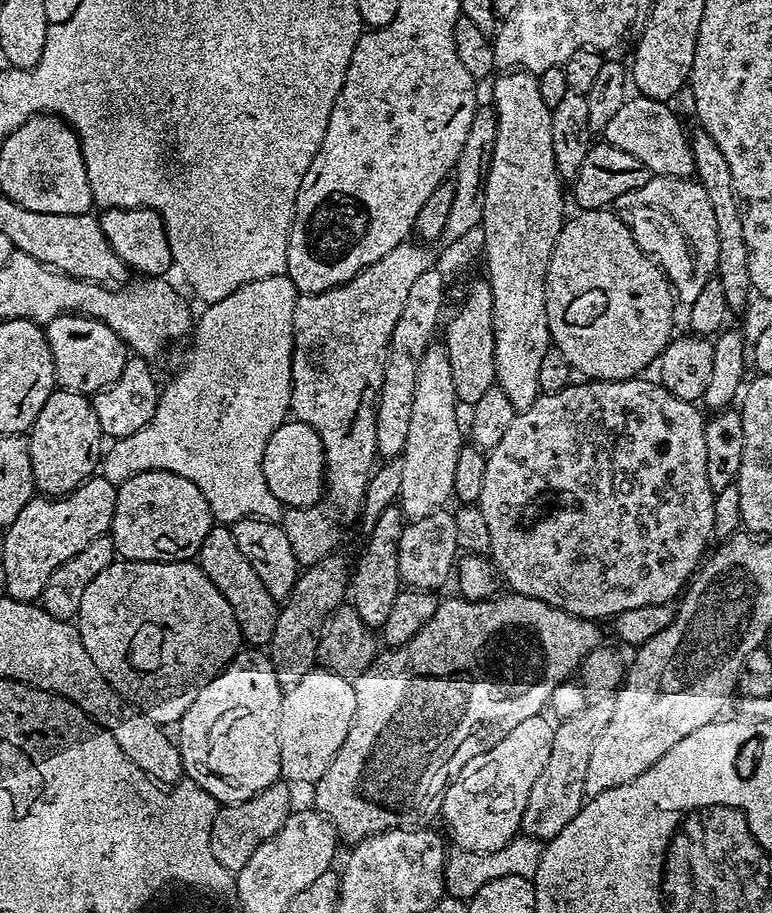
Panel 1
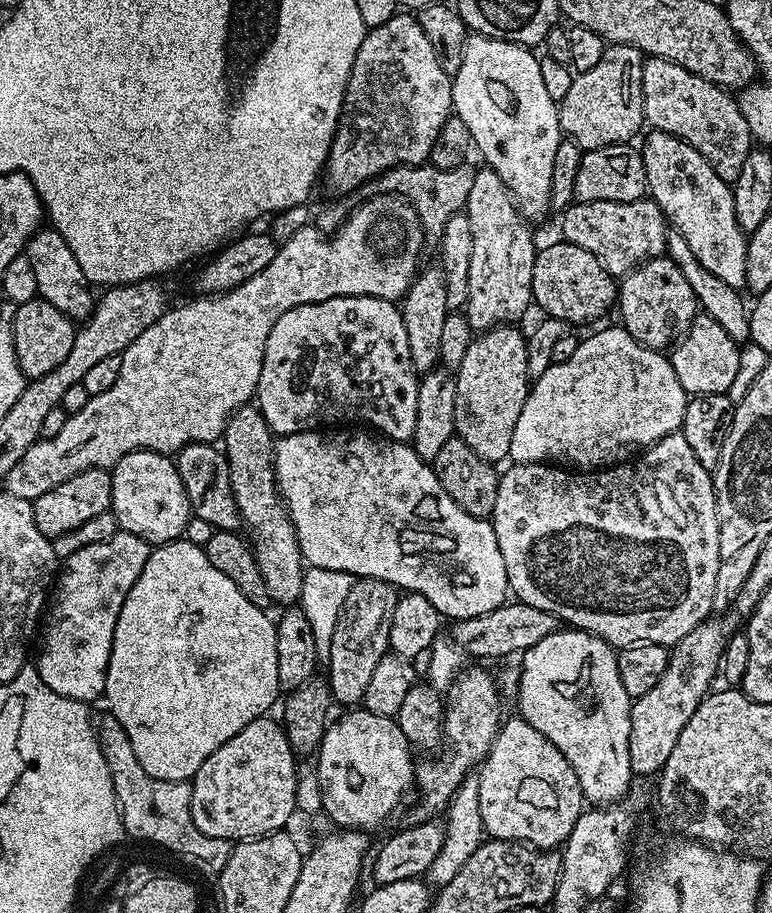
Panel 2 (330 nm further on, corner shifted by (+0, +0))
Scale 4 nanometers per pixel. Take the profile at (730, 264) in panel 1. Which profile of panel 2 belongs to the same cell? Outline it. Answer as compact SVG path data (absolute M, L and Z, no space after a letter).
M653 56L645 59L642 70L642 106L649 129L674 134L688 141L690 146L694 146L694 150L698 150L698 154L702 154L702 158L706 158L706 162L710 162L710 170L714 170L718 178L722 178L727 184L735 184L746 162L746 154L752 152L754 141L750 126L746 126L746 118L742 114L737 97L731 91L706 82L706 78L698 78L698 74L690 74L690 70L674 62Z

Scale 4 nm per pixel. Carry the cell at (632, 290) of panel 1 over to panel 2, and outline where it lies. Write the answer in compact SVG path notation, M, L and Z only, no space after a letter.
M534 268L532 299L545 317L564 320L569 326L596 320L618 300L618 284L605 268Z

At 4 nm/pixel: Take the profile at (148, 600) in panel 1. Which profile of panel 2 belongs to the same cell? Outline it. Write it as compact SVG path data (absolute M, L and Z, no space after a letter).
M187 538L171 540L168 544L161 544L153 547L148 553L148 561L146 566L142 566L142 574L138 574L138 582L134 582L134 586L130 586L130 594L126 594L126 602L122 602L122 614L118 614L118 626L114 626L114 642L110 650L110 662L106 670L106 686L104 687L103 699L108 700L107 711L118 722L122 722L122 730L126 730L126 734L130 738L130 746L134 746L134 758L138 758L138 762L142 766L142 770L146 770L146 774L150 774L150 778L158 778L159 780L179 780L181 782L191 781L196 771L202 766L202 762L206 762L206 758L210 758L210 754L214 754L214 750L218 750L218 746L222 746L222 742L230 742L230 738L234 738L234 734L238 734L238 730L250 726L250 722L267 717L268 712L272 708L272 703L281 695L282 689L278 682L278 646L276 645L276 625L273 617L268 617L269 613L263 608L254 606L254 602L250 602L250 598L246 598L246 594L242 594L242 590L238 590L238 586L234 586L234 582L230 582L230 578L226 578L226 574L222 574L222 570L218 570L210 562L210 558L206 558L203 547L199 544L192 544Z

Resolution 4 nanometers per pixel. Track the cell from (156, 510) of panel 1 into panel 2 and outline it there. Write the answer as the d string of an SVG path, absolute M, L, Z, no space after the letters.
M131 452L111 469L112 506L119 531L142 538L149 546L168 544L187 533L194 509L188 501L184 477L175 459L162 452Z

